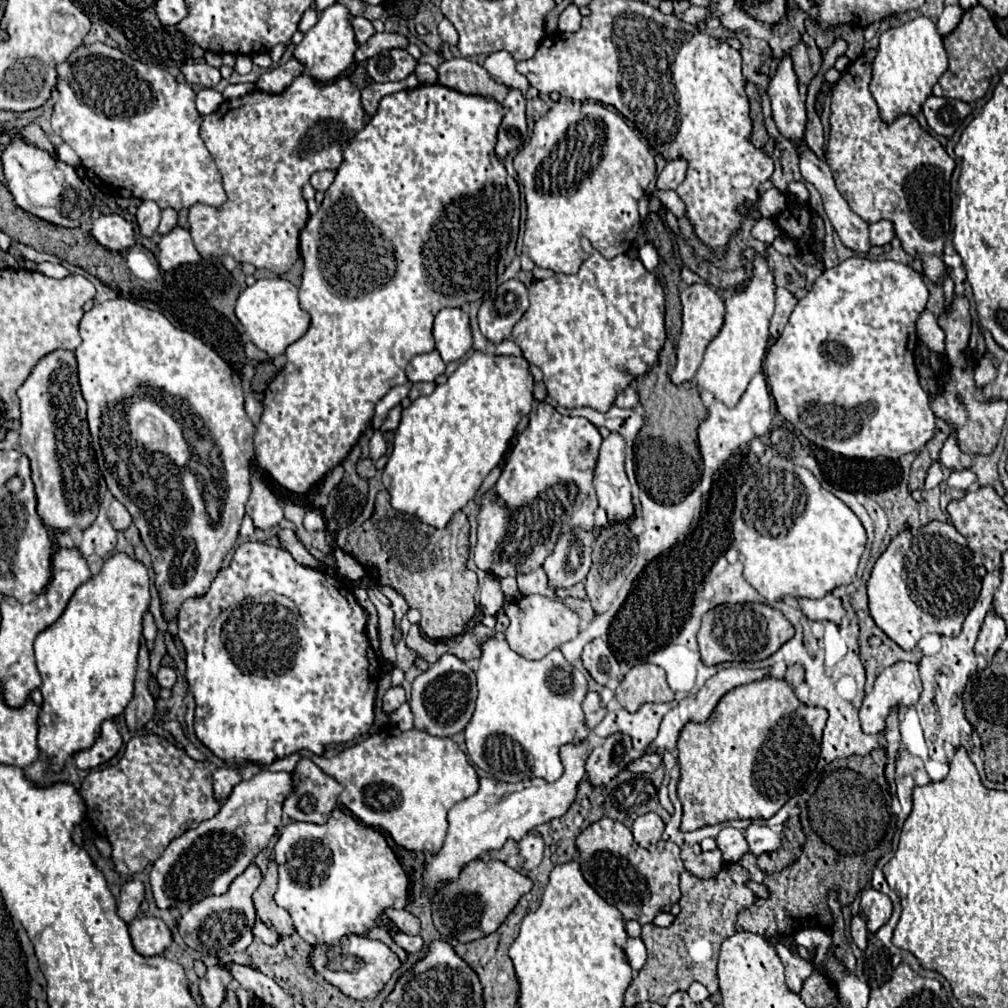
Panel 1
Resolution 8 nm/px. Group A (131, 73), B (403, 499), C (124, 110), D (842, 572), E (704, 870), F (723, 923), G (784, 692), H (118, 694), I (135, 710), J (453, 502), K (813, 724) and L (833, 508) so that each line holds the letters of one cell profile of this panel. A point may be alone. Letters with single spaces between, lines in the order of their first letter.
A C
B J
D L
E
F
G K
H
I

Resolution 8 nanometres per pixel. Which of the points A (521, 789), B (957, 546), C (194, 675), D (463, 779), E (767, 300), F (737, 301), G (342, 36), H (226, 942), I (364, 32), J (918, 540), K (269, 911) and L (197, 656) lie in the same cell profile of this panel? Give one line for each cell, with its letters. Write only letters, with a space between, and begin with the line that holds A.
A
B J
C L
D
E F
G
H
I
K

